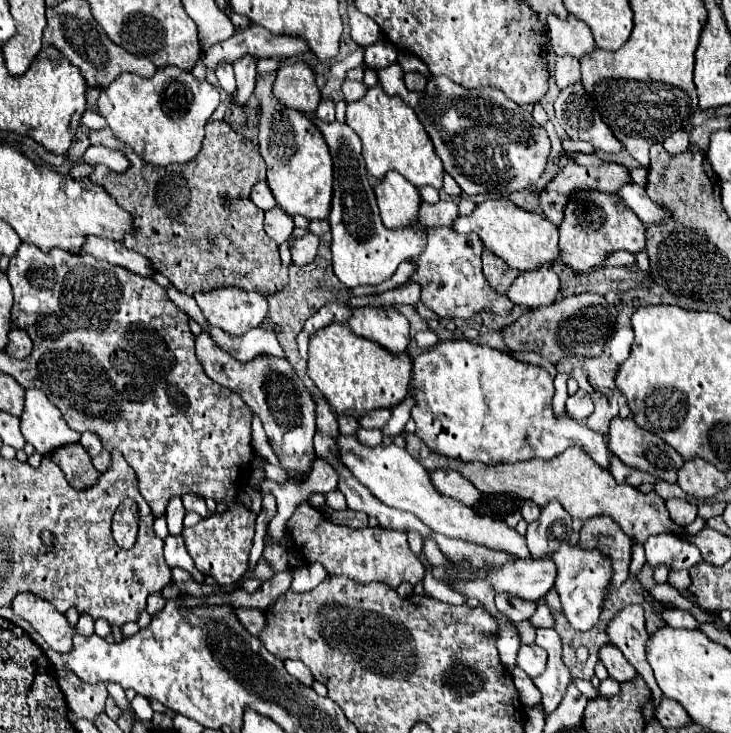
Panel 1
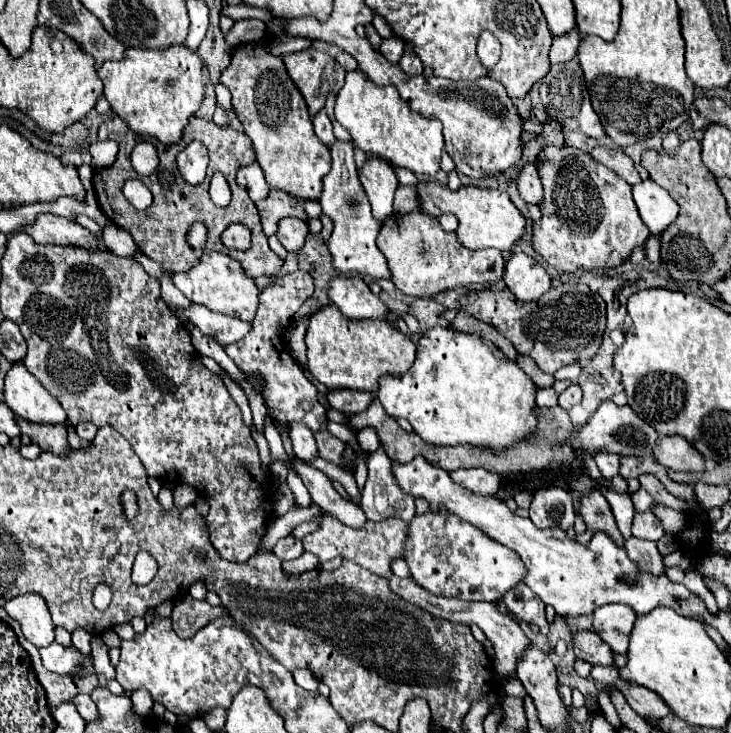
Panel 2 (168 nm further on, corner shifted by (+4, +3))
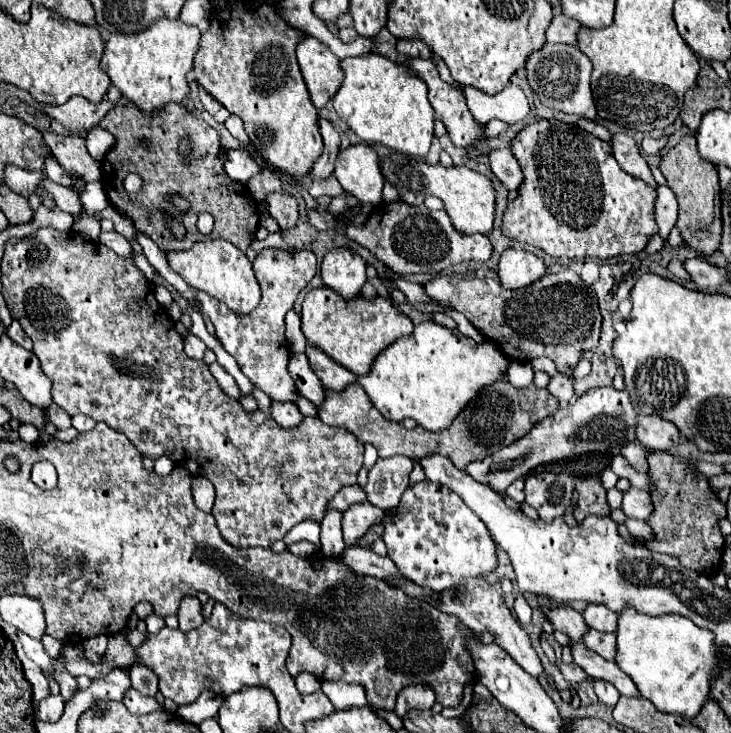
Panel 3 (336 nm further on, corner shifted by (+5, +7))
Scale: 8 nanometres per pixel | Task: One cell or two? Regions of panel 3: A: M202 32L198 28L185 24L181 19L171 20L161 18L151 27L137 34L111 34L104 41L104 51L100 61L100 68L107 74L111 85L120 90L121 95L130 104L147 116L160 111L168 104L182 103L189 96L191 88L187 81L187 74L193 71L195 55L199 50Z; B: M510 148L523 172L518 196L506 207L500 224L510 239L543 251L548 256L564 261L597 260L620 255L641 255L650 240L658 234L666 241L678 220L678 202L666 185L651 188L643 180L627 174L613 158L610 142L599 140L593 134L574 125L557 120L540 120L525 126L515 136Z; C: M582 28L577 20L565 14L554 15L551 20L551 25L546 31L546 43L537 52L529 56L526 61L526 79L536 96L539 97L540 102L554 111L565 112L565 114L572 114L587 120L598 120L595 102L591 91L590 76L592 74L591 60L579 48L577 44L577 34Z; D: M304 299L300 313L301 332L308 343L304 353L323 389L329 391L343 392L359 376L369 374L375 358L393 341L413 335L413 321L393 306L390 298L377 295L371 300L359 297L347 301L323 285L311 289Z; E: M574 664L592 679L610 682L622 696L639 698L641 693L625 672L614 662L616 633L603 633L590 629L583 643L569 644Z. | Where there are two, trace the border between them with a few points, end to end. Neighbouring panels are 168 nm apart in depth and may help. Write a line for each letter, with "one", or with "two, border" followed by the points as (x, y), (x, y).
A: one
B: two, border (654, 189), (653, 216), (658, 233)
C: two, border (546, 43), (565, 43), (575, 46)
D: two, border (308, 345), (312, 344), (315, 347), (319, 347), (331, 358), (358, 376)
E: two, border (581, 643), (584, 643), (601, 656), (612, 660)

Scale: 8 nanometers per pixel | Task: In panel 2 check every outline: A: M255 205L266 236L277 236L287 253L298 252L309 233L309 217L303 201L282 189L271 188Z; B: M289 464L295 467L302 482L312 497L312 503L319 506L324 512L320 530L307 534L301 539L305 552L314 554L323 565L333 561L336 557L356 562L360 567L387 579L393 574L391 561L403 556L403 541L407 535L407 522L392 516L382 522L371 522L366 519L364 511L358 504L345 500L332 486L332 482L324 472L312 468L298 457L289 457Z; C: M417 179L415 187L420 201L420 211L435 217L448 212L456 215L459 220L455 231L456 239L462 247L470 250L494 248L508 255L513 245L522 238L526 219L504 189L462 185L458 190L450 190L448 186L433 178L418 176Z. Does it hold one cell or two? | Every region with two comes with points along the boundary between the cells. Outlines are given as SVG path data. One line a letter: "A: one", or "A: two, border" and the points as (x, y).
A: two, border (306, 223), (299, 217), (284, 216), (277, 223), (275, 234)
B: two, border (325, 515), (332, 515), (352, 528), (362, 527), (367, 520)
C: one

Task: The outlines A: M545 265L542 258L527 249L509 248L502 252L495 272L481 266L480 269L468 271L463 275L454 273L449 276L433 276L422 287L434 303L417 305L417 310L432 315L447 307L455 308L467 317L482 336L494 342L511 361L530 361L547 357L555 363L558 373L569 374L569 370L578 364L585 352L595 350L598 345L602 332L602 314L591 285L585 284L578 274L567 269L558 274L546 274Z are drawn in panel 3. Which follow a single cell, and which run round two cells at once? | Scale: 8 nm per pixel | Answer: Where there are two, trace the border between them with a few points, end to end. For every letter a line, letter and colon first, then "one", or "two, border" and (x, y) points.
A: two, border (495, 272), (500, 284), (507, 289), (525, 287), (545, 272)

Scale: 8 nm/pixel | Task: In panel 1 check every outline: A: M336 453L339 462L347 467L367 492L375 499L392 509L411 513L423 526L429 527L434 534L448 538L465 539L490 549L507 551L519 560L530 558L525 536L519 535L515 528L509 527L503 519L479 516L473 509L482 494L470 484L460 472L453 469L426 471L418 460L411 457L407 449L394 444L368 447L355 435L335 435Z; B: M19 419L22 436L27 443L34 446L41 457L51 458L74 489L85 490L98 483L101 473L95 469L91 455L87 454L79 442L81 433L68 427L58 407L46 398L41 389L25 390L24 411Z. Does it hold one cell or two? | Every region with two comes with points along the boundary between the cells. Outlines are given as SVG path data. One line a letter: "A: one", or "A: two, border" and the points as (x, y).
A: two, border (430, 472), (430, 481), (440, 493), (446, 497), (455, 498), (471, 507)
B: two, border (78, 442), (62, 446), (51, 457)

